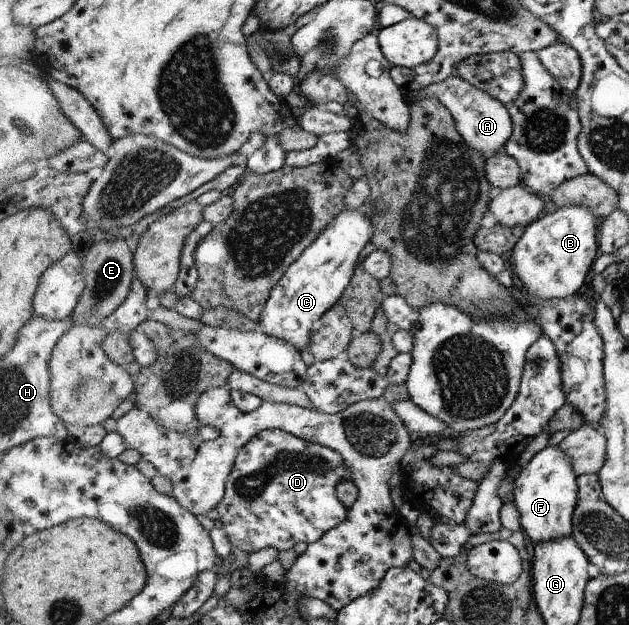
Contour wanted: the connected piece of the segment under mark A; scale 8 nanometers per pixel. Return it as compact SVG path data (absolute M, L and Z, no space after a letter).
M449 76L448 79L429 85L419 92L406 92L409 101L421 101L433 96L449 109L449 113L455 120L457 131L461 134L461 139L468 143L469 147L479 151L483 159L488 160L501 152L511 139L512 116L504 102L497 101L497 98L473 87L468 81L463 81L463 78Z

